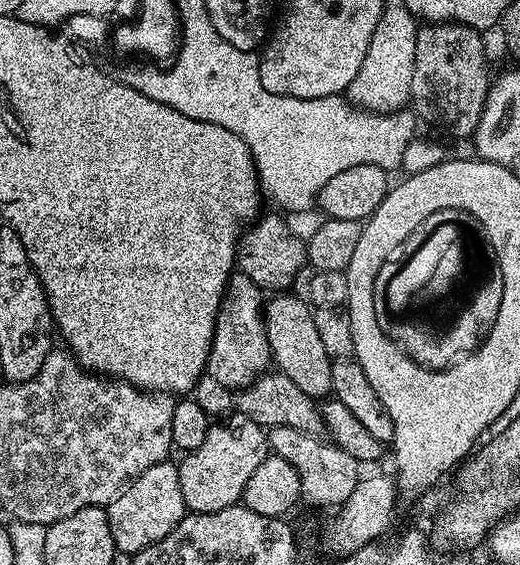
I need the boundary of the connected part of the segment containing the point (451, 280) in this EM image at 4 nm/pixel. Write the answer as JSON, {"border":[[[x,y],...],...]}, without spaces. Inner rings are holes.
{"border":[[[442,210],[433,212],[429,220],[421,223],[416,230],[401,243],[394,254],[388,258],[386,264],[377,272],[377,284],[373,288],[373,308],[377,308],[377,324],[385,333],[402,348],[410,358],[419,366],[425,366],[429,370],[446,371],[448,366],[459,362],[467,354],[473,353],[478,348],[479,343],[486,338],[491,325],[497,320],[497,308],[501,308],[501,292],[503,291],[503,281],[499,271],[499,261],[495,259],[495,249],[485,232],[485,228],[476,218],[469,216],[469,212],[464,210]]]}

